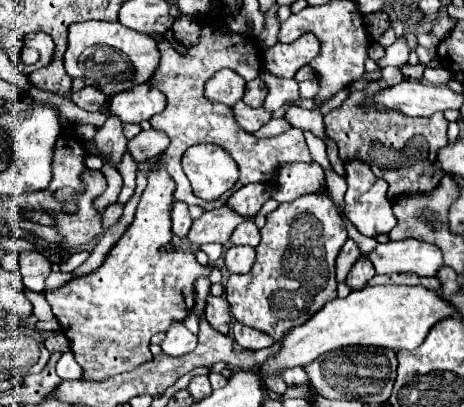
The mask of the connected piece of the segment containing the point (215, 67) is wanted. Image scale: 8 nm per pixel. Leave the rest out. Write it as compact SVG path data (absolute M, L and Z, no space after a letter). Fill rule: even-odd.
M204 30L198 46L186 48L184 54L175 49L171 41L160 40L158 42L162 58L160 58L160 66L156 68L150 84L154 88L158 88L160 92L164 92L166 108L164 108L164 112L152 116L150 124L156 130L164 130L170 138L168 150L158 158L158 162L152 166L152 170L160 168L160 164L164 164L164 168L168 168L168 174L176 182L176 190L174 190L176 200L182 200L186 204L198 204L204 210L214 210L214 208L224 206L228 196L234 194L236 190L240 190L242 186L246 186L248 182L274 184L278 170L284 164L312 162L306 138L300 130L290 128L288 132L284 132L280 136L260 140L260 138L244 132L236 124L232 108L219 102L212 102L204 96L204 84L208 82L208 78L224 68L230 68L230 70L242 74L246 80L254 80L258 76L258 72L262 70L262 60L258 56L256 44L250 38L246 38L242 34L234 34L234 32L218 34L218 30ZM204 142L212 142L212 144L218 144L220 148L224 148L234 158L234 162L238 164L238 170L240 170L240 178L230 188L230 192L212 200L212 202L200 200L198 196L192 194L192 188L186 188L186 174L182 172L182 166L180 166L180 158L186 152L186 148L190 148L194 144L204 144Z

